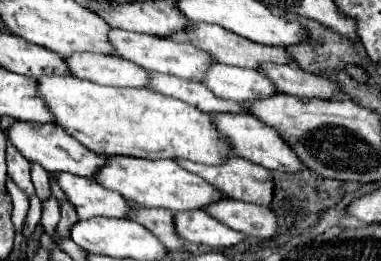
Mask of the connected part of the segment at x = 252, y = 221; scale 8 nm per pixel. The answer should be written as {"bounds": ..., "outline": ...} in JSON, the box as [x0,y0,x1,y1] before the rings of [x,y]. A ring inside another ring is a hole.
{"bounds":[206,199,276,239],"outline":[[[228,199],[220,201],[220,205],[214,205],[212,209],[206,209],[206,213],[216,217],[220,223],[232,227],[234,231],[242,231],[258,239],[272,239],[276,235],[276,213],[262,205]]]}

